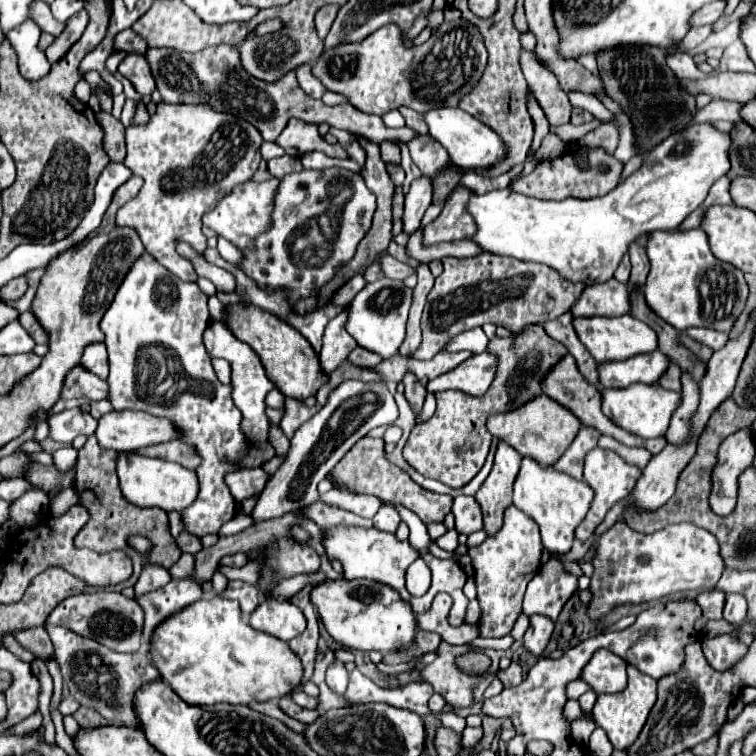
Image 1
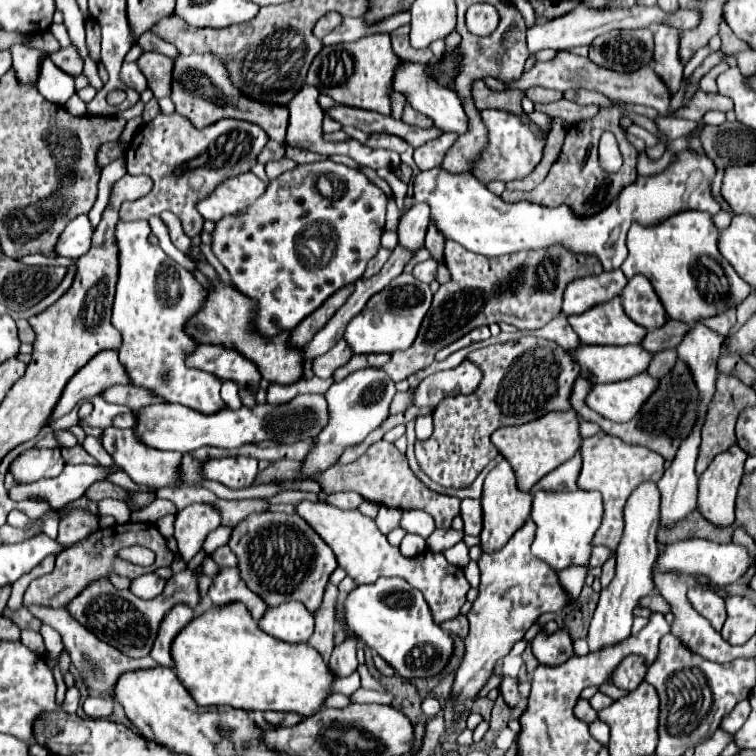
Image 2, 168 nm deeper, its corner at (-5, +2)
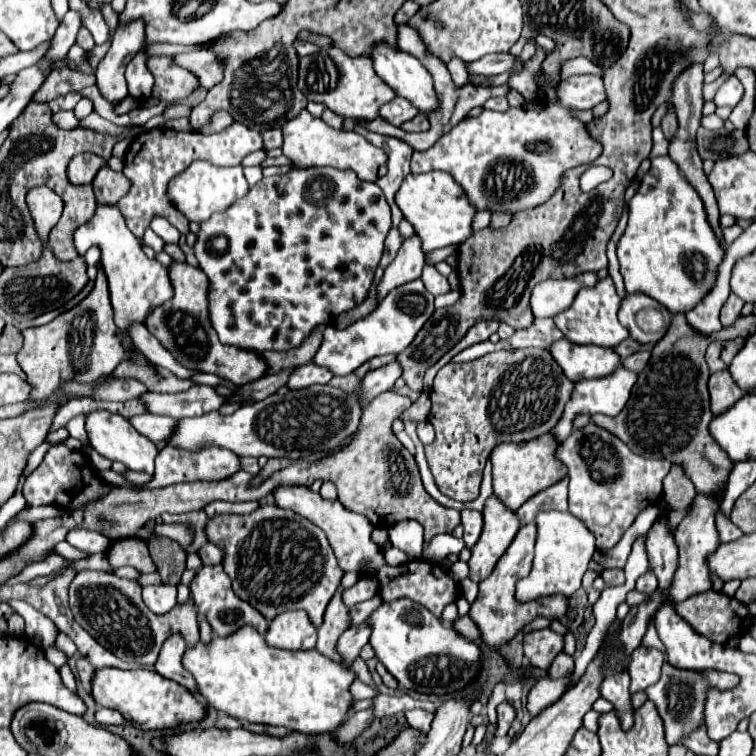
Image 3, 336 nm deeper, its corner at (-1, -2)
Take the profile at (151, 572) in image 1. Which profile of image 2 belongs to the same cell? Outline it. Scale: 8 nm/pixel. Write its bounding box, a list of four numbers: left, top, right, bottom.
[131,572,165,600]

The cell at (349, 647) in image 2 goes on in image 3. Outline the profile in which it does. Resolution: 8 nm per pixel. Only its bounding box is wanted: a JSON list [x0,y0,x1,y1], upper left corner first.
[337,624,371,666]

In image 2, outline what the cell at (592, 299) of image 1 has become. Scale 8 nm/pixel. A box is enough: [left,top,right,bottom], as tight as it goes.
[563,270,627,316]

